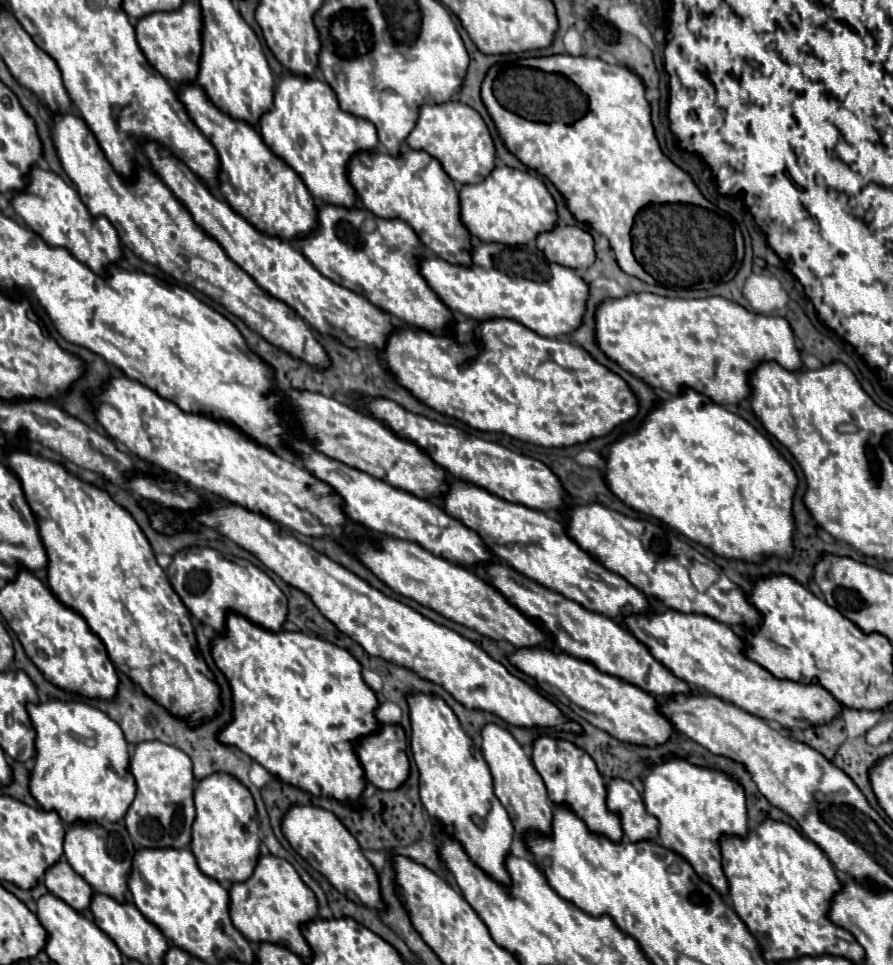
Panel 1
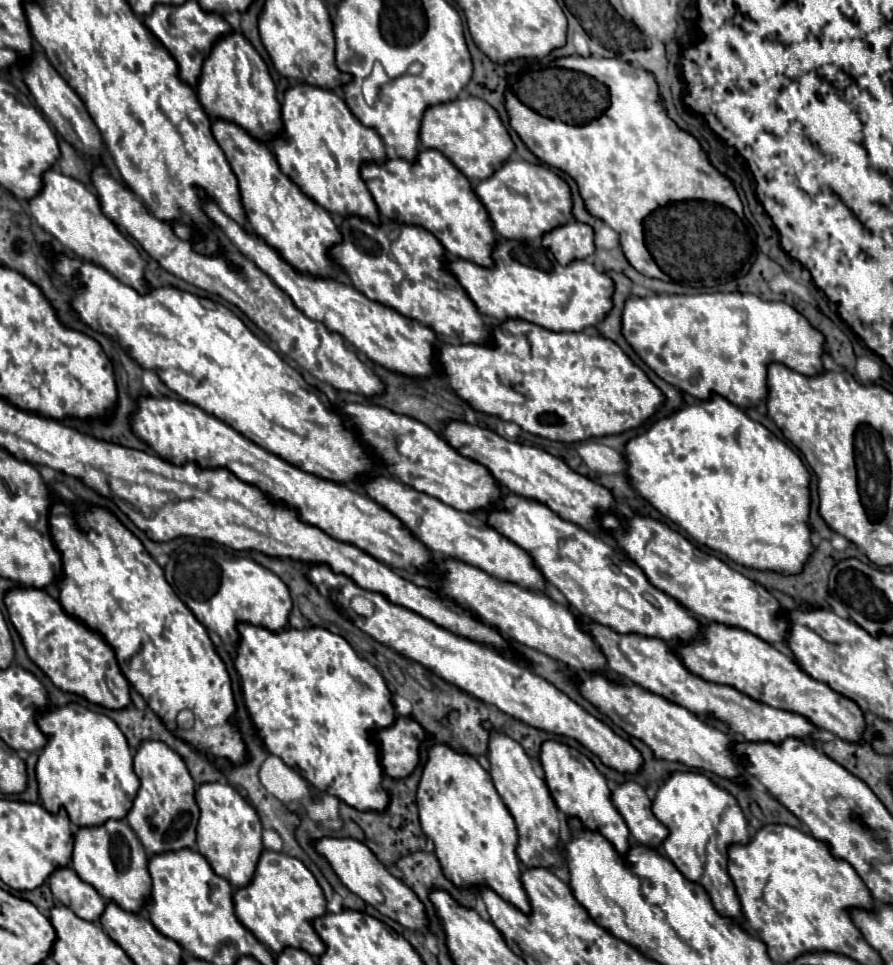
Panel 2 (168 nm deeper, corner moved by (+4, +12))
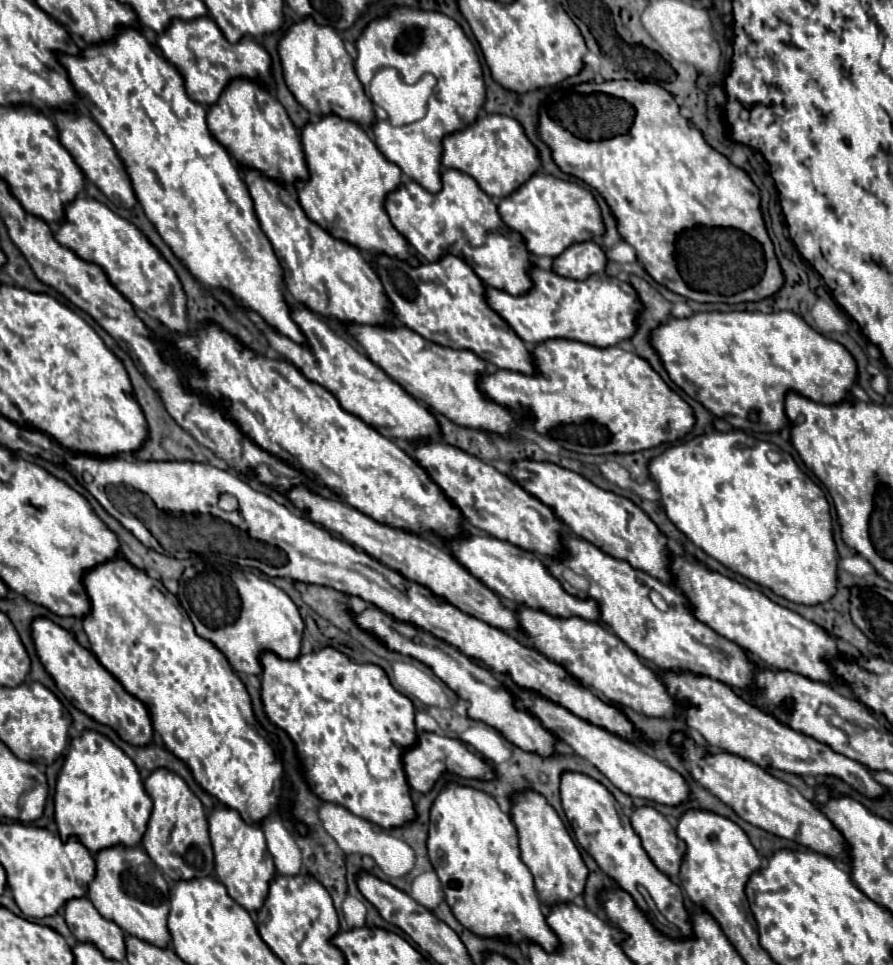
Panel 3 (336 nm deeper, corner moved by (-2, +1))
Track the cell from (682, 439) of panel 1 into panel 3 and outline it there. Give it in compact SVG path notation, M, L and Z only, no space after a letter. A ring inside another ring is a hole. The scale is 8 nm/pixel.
M708 430L690 442L674 444L664 454L652 458L648 470L652 480L658 484L670 522L686 534L694 546L702 548L732 572L770 588L774 594L790 602L810 606L820 604L836 592L838 554L832 538L830 504L820 486L816 486L806 472L798 468L794 458L786 452L786 458L781 460L777 450L774 444L748 436L742 430Z

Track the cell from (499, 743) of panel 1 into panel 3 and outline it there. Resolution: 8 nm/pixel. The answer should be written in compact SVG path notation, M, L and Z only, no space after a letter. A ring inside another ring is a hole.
M524 788L522 792L514 792L510 800L512 800L510 816L518 830L522 862L530 868L534 876L534 886L540 900L548 906L556 902L572 902L584 890L588 868L584 866L582 856L576 844L572 842L562 818L548 804L544 796L538 796L538 792L530 792L530 788Z

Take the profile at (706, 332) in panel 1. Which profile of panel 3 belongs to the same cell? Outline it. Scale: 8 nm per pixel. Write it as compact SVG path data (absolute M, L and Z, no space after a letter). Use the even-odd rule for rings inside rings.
M696 312L688 318L670 318L650 332L650 346L656 350L670 380L690 398L698 400L716 418L726 420L738 430L778 432L788 424L784 414L784 396L788 390L802 394L820 404L836 404L850 396L850 386L856 382L856 362L850 352L812 330L794 312ZM758 408L758 424L748 422L748 410Z

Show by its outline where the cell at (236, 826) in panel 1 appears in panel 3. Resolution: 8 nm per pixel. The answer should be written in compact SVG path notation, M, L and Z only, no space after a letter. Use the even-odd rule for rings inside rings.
M216 806L208 816L208 824L210 824L210 838L214 848L214 864L218 880L226 886L228 894L240 906L244 906L248 912L256 912L262 906L268 894L268 884L276 874L262 830L256 824L244 822L236 810L226 806Z

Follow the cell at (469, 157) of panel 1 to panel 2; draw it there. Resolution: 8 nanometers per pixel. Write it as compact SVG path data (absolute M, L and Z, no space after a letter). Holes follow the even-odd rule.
M460 97L426 109L420 129L420 141L426 149L444 153L470 181L490 177L514 153L514 143L498 111L478 97Z

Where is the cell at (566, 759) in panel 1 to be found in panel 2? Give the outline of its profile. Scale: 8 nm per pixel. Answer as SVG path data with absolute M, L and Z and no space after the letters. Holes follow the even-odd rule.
M558 741L544 743L540 763L542 763L544 775L546 775L546 785L552 793L552 799L556 801L558 809L568 817L576 817L586 829L598 831L600 835L604 835L614 845L614 849L624 857L630 849L630 831L628 831L622 815L618 813L618 809L612 805L606 779L594 767L594 763L586 755L578 753L574 747L562 745Z

